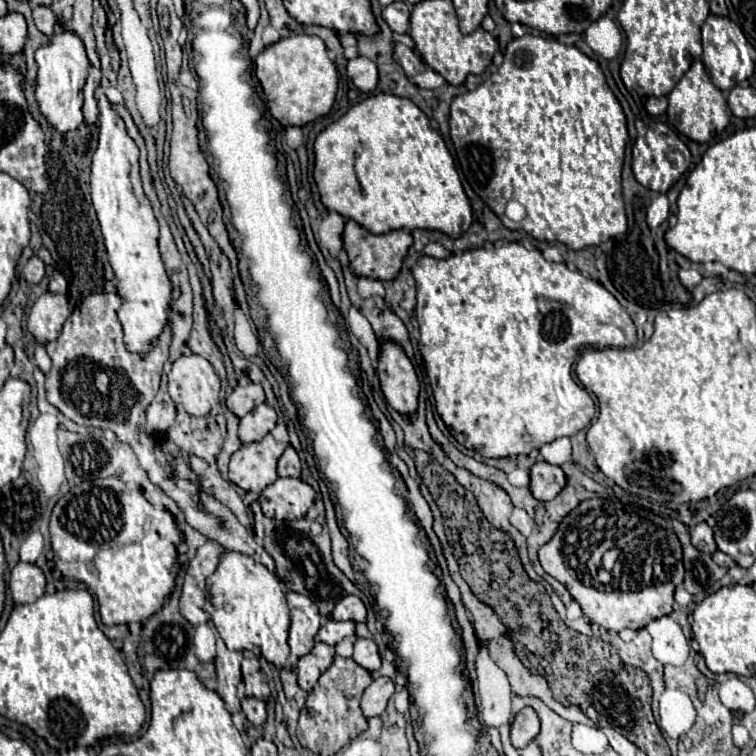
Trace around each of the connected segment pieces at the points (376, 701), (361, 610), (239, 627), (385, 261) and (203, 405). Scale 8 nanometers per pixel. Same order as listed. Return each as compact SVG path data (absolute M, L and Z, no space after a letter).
M380 676L380 678L374 678L372 684L364 690L362 694L362 700L360 700L360 706L362 706L362 712L366 718L370 716L380 716L384 710L386 710L386 704L388 704L388 698L394 694L394 682L386 676Z
M344 596L332 612L334 620L352 620L352 622L366 622L366 608L358 596Z
M226 550L216 572L206 580L204 610L212 616L212 622L228 650L260 650L260 654L276 668L292 670L294 664L290 662L288 648L290 610L286 604L286 590L264 564L254 562L244 554Z
M346 220L342 238L344 238L344 248L348 252L348 258L350 258L350 268L354 270L354 274L366 276L366 278L376 278L376 280L394 280L396 274L400 272L400 266L402 266L402 260L404 260L408 248L414 242L410 232L392 230L386 234L372 234L354 220Z
M186 352L172 364L168 374L168 392L186 412L204 416L218 402L220 378L204 356Z

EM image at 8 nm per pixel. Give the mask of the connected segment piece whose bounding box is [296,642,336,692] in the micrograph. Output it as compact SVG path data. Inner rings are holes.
M318 642L308 656L302 656L296 664L300 688L310 692L314 688L314 684L318 682L318 678L330 668L330 664L334 662L334 656L336 656L336 650L322 642Z

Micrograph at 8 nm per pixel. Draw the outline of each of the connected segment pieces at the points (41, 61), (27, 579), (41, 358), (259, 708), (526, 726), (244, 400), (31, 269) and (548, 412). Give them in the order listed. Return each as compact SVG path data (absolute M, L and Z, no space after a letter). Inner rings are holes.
M62 28L62 32L54 34L48 44L40 46L36 50L36 62L38 62L38 86L36 86L36 100L42 110L42 114L48 118L48 122L58 132L74 130L82 124L82 104L84 104L84 84L88 78L88 56L84 42L68 28Z
M18 562L10 578L10 594L16 604L30 604L44 596L44 574L36 564Z
M38 344L38 346L36 346L34 362L36 362L36 366L38 366L44 374L48 374L48 372L50 372L50 356L46 354L46 348L44 348L42 344Z
M244 698L242 700L242 712L254 726L262 726L266 722L266 706L262 700L256 698Z
M524 708L512 722L512 746L526 748L540 732L540 720L532 708Z
M236 386L234 392L230 394L230 398L226 400L226 406L238 416L242 418L244 414L248 414L256 404L260 404L264 400L264 394L256 392L256 388L242 388Z
M32 256L24 268L24 276L30 284L38 284L46 276L46 266L38 256Z
M507 242L496 248L476 248L462 254L454 254L448 260L436 260L430 256L420 256L412 268L412 276L416 280L416 292L418 292L418 304L416 304L416 318L420 324L420 342L424 344L422 354L426 360L426 372L434 390L436 410L440 418L444 420L446 428L458 443L468 449L480 452L486 458L504 458L512 454L530 454L534 448L542 448L544 444L562 438L562 436L574 436L582 428L590 424L594 418L594 400L590 394L580 388L572 380L572 364L580 350L592 346L592 348L628 348L636 344L636 326L628 312L620 306L620 302L596 280L584 278L578 270L570 270L566 264L548 262L542 258L540 250L526 250L518 242Z

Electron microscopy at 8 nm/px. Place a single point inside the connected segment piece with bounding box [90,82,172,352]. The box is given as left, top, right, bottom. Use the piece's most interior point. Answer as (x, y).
(126, 218)

